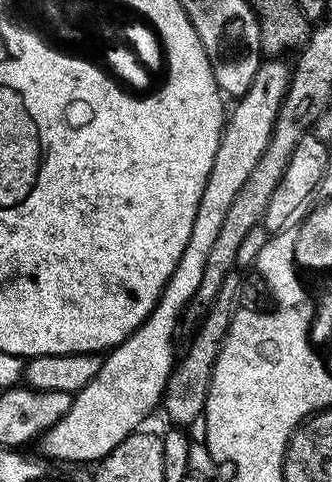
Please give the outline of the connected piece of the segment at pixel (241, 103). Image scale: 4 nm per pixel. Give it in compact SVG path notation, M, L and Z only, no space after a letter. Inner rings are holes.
M267 57L260 68L256 68L256 77L252 79L252 84L248 84L248 92L233 103L234 111L225 115L216 160L212 160L212 172L208 172L204 192L196 208L196 220L192 220L192 236L188 236L188 244L184 244L184 252L180 252L180 260L158 297L158 303L120 345L103 357L96 380L75 394L72 408L68 408L68 412L42 434L40 445L43 459L51 463L97 464L129 434L139 433L141 426L138 425L153 410L159 409L162 394L176 365L173 334L178 330L178 321L182 313L187 313L191 300L196 296L196 288L200 288L204 264L224 224L232 199L240 192L244 180L248 180L260 156L264 156L264 148L268 148L272 128L286 98L286 89L290 86L291 73L289 65L286 67L280 59Z

